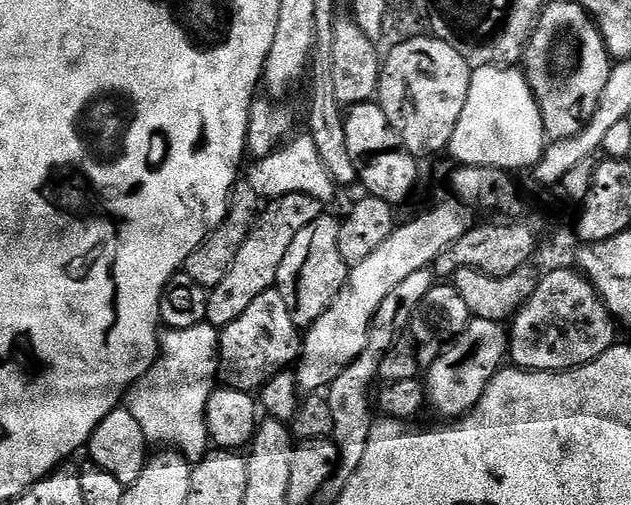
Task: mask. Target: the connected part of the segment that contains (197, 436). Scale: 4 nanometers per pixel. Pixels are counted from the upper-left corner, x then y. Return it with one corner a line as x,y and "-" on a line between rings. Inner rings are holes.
210,324
168,329
160,338
160,356
151,371
126,393
126,407
150,443
171,447
195,463
209,452
206,407
220,359
220,330

